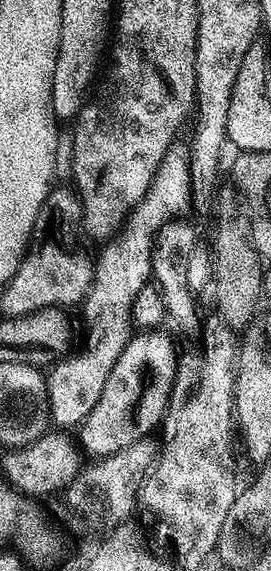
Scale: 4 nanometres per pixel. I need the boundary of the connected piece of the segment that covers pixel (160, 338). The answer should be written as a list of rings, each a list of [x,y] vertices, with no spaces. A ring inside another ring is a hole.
[[[141,331],[132,336],[125,351],[121,351],[121,359],[113,363],[97,407],[89,411],[77,429],[77,441],[84,454],[92,453],[90,456],[95,459],[113,457],[150,438],[151,432],[160,428],[174,383],[177,348],[169,334],[159,332],[163,331]]]

